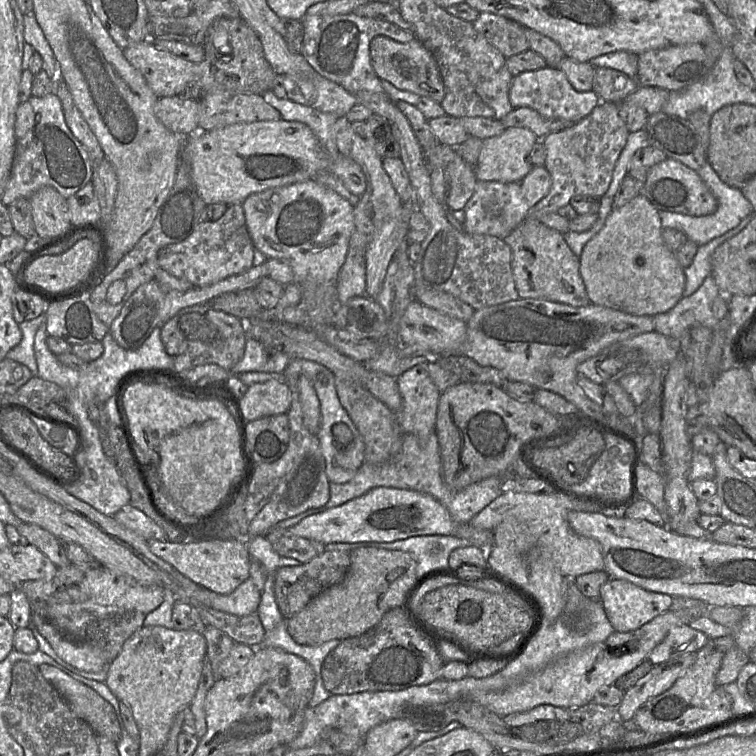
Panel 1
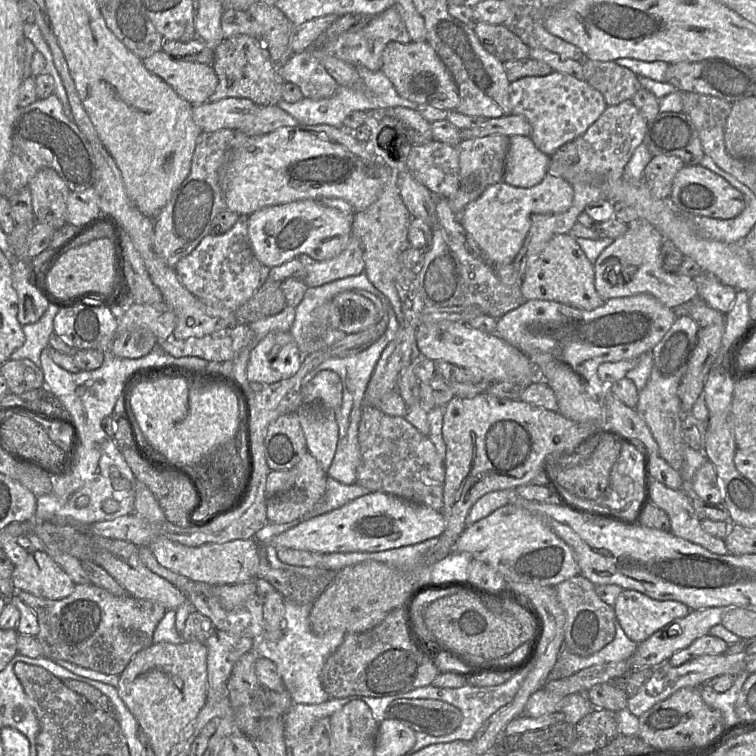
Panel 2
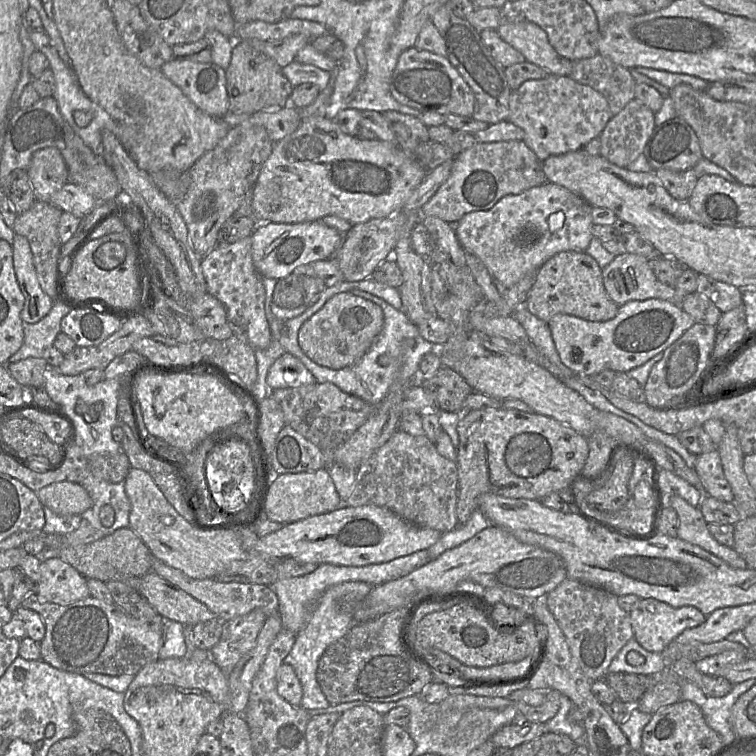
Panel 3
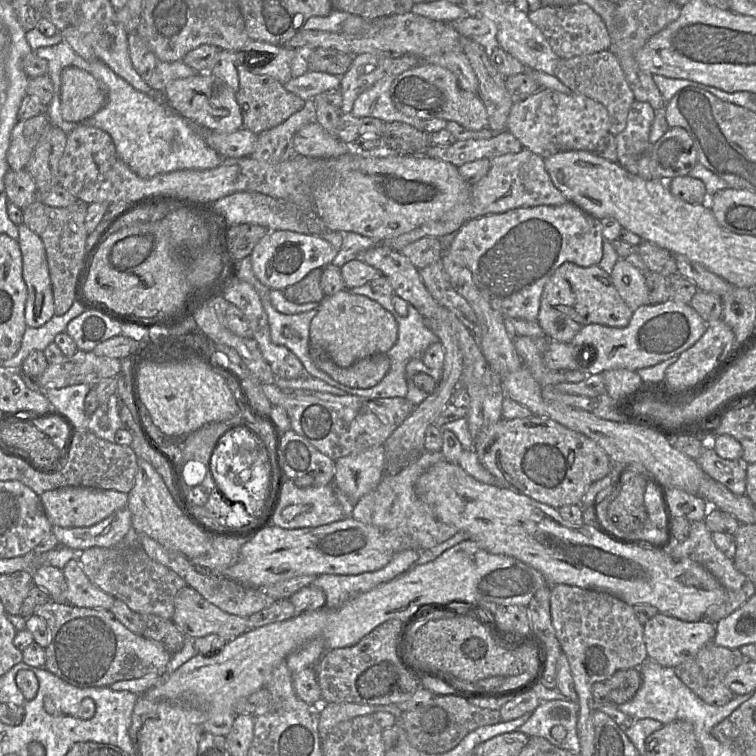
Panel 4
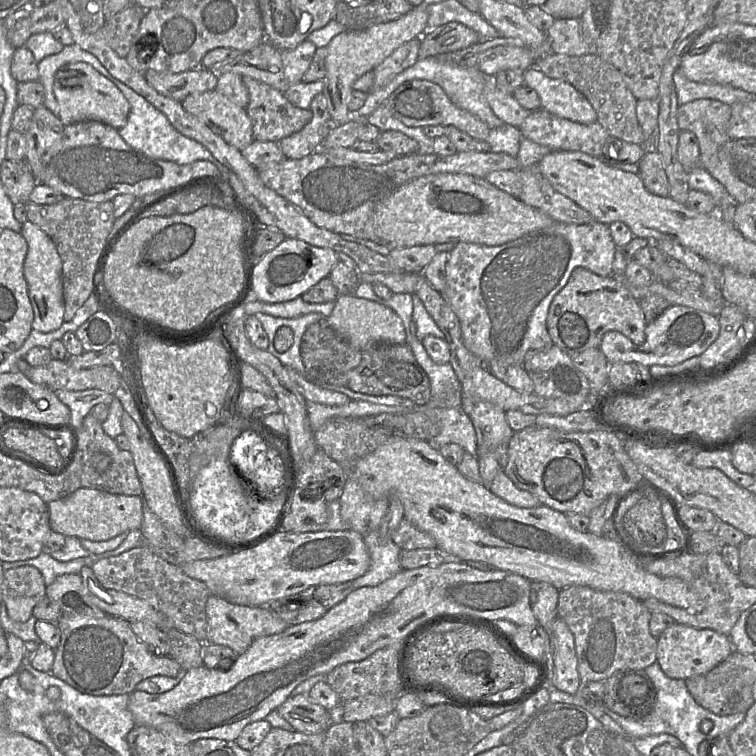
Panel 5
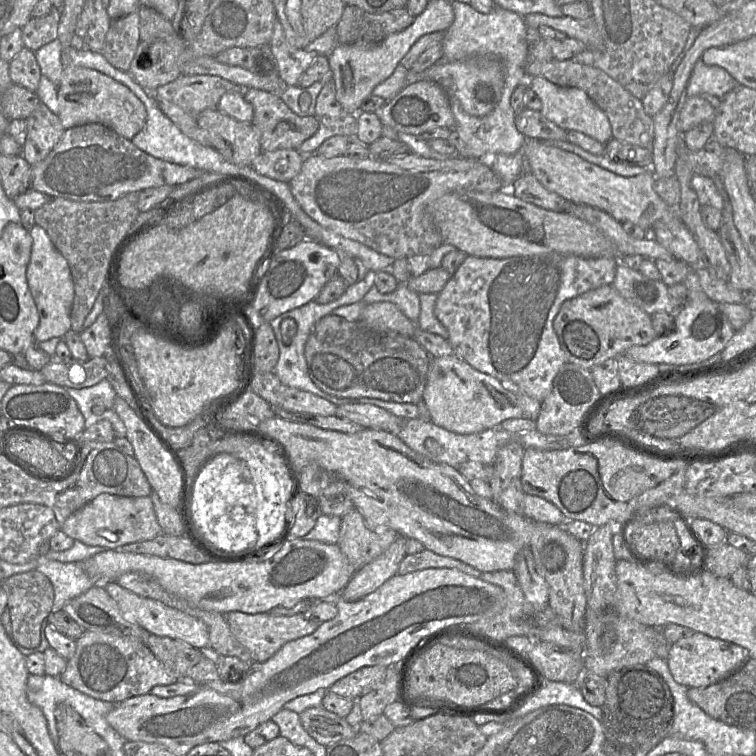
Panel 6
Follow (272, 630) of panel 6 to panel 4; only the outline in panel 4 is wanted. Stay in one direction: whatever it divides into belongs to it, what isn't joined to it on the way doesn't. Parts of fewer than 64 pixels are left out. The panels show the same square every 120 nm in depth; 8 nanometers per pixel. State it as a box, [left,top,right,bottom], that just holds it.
[171,585,251,642]

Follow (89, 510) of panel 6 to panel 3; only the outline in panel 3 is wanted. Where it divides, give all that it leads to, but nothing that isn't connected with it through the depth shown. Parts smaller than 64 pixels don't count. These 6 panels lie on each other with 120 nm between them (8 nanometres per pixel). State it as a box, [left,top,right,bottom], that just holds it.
[36,483,92,516]

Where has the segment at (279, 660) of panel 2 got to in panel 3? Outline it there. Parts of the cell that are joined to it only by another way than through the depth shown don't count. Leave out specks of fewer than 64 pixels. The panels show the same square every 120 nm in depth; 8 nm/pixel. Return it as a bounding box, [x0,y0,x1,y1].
[285,581,374,710]

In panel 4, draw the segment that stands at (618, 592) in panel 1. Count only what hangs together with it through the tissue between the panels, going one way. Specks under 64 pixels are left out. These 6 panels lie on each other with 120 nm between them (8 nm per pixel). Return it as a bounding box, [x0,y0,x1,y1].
[643,612,716,668]

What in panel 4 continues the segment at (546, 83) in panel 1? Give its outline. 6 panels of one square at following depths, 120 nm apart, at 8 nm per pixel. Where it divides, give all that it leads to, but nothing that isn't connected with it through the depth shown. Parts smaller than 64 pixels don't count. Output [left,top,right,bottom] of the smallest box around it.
[506,88,610,158]

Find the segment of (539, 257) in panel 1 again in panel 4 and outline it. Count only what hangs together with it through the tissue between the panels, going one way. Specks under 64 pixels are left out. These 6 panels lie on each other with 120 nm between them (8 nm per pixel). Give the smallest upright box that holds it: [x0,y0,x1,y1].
[537,262,633,344]

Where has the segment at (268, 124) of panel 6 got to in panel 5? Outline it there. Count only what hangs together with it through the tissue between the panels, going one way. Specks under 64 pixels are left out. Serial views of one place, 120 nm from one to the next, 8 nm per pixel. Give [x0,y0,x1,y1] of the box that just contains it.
[242,76,312,143]

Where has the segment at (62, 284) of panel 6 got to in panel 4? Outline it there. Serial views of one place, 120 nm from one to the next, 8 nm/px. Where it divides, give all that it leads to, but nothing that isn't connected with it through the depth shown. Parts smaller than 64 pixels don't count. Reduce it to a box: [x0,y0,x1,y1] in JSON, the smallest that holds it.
[18,224,55,328]

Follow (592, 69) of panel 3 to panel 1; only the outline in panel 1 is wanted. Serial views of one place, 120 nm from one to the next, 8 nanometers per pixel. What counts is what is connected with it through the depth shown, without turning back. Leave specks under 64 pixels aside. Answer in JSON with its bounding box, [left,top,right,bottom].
[593,67,640,103]

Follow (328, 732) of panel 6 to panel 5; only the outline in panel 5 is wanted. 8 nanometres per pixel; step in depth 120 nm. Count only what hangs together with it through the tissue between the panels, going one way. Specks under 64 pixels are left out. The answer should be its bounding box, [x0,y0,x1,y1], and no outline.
[276,695,333,734]

